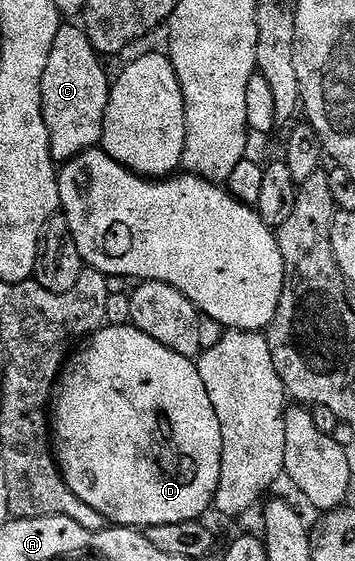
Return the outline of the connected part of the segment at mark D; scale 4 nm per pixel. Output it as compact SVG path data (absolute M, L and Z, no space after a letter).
M131 325L101 327L65 363L60 378L56 380L56 390L50 404L50 438L56 463L60 466L66 485L70 485L74 497L78 497L78 501L86 501L90 509L102 513L102 517L109 524L133 529L147 529L154 525L178 525L182 521L194 521L204 517L208 507L210 511L213 506L224 458L222 457L222 429L218 425L218 413L214 413L214 405L210 405L210 393L206 393L206 385L198 377L198 367L195 362L181 355L173 355L170 349L166 349L166 345L154 341L154 337L142 333L136 327Z

